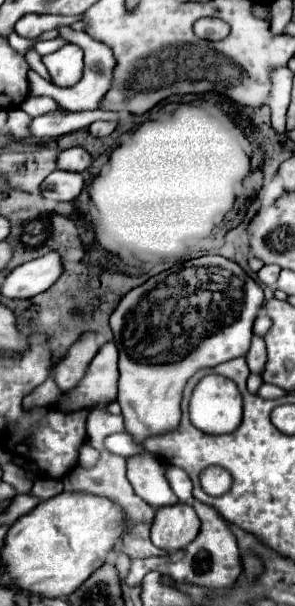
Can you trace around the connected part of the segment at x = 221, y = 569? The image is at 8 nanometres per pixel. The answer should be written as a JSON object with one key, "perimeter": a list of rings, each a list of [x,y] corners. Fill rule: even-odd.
{"perimeter":[[[194,501],[192,507],[198,513],[198,517],[202,519],[202,529],[200,529],[198,537],[186,549],[174,551],[166,557],[134,559],[130,573],[126,577],[128,585],[140,585],[142,577],[150,571],[160,571],[162,575],[168,575],[176,583],[190,583],[190,585],[208,587],[208,589],[224,589],[224,587],[232,587],[236,583],[238,575],[242,573],[242,563],[240,563],[240,551],[238,551],[234,533],[230,531],[230,527],[222,519],[222,515],[218,515],[218,511],[212,509],[210,505]]]}

